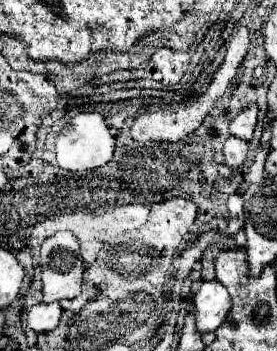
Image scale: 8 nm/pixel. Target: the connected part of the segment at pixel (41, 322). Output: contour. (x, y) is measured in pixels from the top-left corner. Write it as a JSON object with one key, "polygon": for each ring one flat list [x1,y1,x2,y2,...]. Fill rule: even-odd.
{"polygon":[[57,301,55,303,37,303,27,313,27,325,37,333,47,333,59,325,61,315,63,315,63,309]]}

